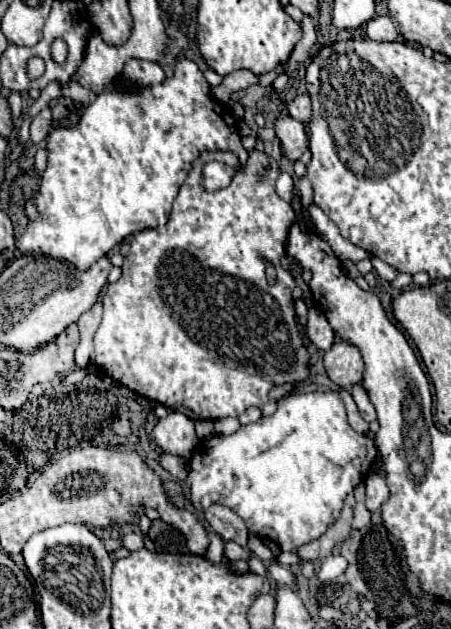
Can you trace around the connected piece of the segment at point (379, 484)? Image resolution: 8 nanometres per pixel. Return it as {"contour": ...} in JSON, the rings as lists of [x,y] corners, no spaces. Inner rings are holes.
{"contour":[[[373,474],[365,480],[365,486],[367,486],[367,498],[365,498],[365,504],[367,504],[367,510],[369,512],[375,512],[377,508],[381,508],[381,504],[389,498],[389,488],[385,484],[385,478],[379,476],[379,474]]]}

